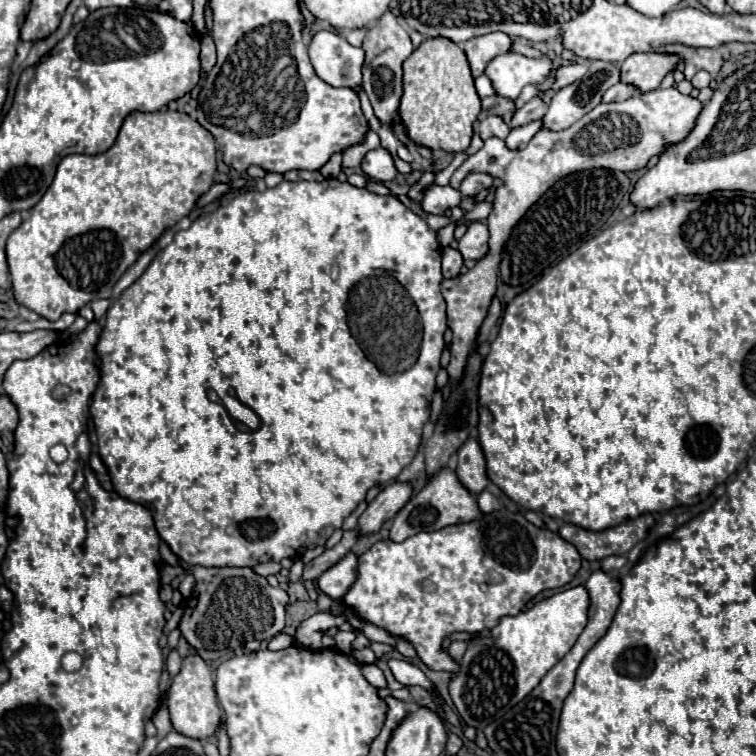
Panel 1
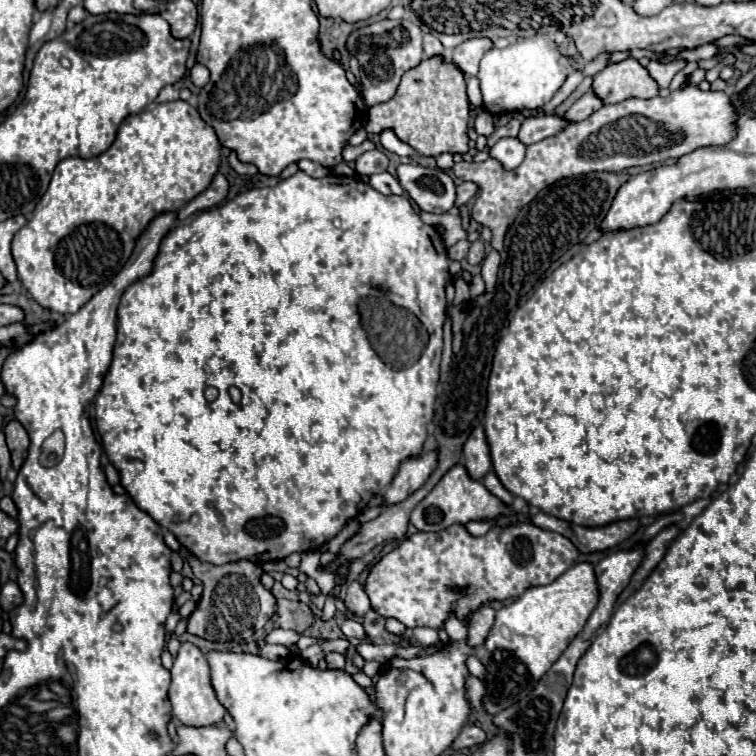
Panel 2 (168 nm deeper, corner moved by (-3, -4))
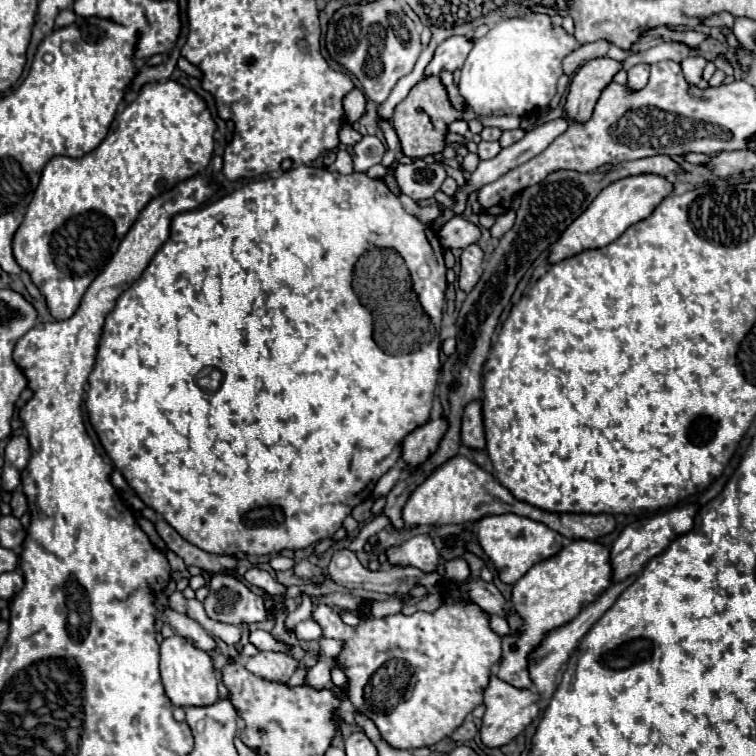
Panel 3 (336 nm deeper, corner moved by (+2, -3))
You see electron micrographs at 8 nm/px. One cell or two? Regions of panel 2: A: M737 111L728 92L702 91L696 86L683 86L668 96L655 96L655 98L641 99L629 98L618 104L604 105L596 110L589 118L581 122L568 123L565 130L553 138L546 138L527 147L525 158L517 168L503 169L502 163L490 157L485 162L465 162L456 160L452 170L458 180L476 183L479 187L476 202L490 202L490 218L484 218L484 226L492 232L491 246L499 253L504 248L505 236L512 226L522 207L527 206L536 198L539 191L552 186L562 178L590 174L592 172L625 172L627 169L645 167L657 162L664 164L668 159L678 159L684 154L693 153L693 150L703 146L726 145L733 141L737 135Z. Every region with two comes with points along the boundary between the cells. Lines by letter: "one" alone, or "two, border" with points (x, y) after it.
A: one

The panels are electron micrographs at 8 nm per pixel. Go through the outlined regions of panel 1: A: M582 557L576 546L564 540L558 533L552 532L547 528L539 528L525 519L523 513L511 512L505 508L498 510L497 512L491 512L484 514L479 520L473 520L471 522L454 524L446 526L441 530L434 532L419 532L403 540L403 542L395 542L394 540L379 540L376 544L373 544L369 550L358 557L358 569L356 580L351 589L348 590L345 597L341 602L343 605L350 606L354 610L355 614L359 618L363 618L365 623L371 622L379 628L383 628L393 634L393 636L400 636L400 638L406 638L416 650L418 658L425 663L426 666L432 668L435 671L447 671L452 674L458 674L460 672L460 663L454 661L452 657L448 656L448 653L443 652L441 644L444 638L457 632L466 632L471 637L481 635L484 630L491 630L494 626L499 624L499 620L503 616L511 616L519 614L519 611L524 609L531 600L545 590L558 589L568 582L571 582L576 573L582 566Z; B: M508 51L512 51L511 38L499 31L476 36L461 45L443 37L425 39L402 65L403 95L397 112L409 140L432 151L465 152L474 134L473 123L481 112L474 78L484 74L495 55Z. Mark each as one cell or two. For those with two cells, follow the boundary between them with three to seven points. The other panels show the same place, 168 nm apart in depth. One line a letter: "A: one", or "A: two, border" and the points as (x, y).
A: one
B: two, border (461, 45), (470, 73), (474, 77)

